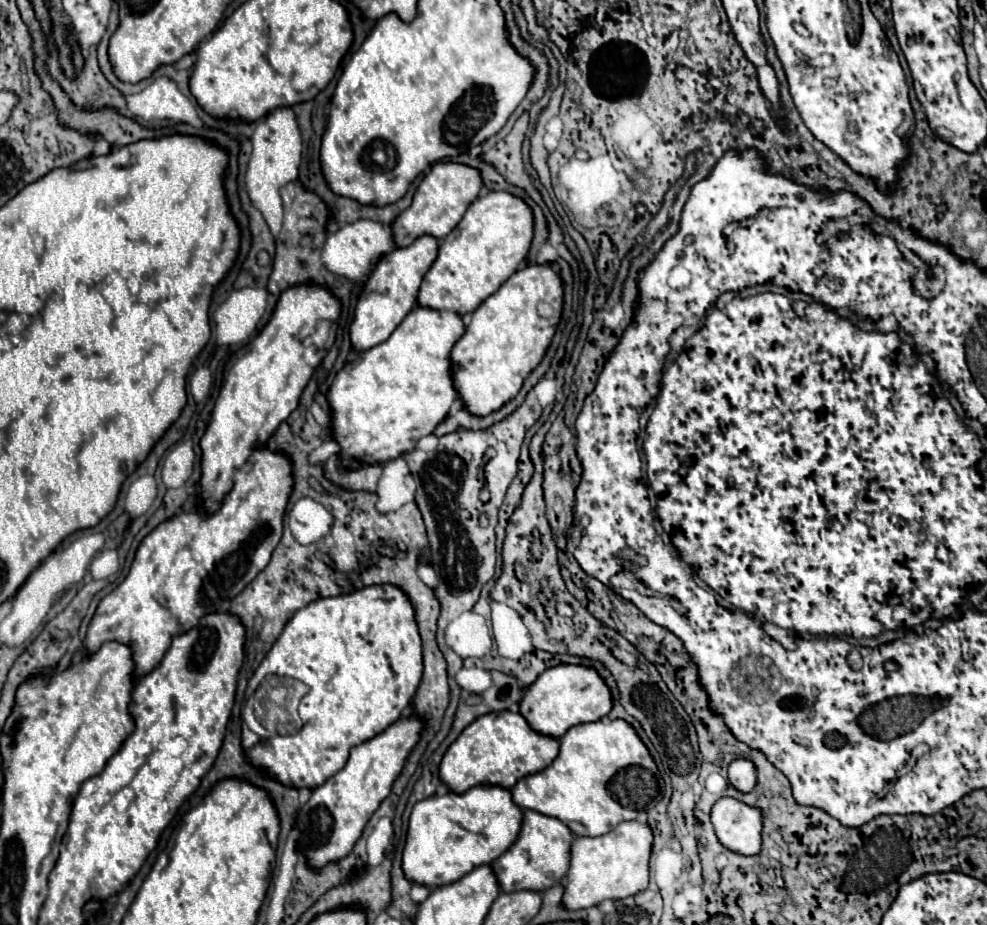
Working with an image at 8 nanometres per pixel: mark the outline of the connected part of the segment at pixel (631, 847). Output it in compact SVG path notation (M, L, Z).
M624 821L600 837L576 837L570 845L570 869L564 883L564 909L588 909L604 899L632 897L648 887L648 859L652 851L652 831L648 823Z

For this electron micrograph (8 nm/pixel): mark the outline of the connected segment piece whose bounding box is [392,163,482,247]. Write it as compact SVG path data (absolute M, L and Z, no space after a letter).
M436 163L418 185L410 207L392 221L396 247L408 247L422 235L432 235L436 239L446 237L460 223L462 215L466 213L468 205L478 197L480 189L482 179L476 169L460 163Z

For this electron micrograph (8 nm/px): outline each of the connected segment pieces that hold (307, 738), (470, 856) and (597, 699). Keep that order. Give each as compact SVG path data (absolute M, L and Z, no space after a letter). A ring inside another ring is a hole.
M372 585L348 595L316 599L286 623L282 635L276 639L248 681L246 697L248 693L256 691L266 675L294 677L310 687L310 695L302 699L304 705L300 707L300 717L308 721L294 735L270 739L256 735L248 729L248 725L242 725L242 747L246 761L266 771L280 785L294 789L316 789L346 765L348 753L354 745L382 733L386 727L398 721L404 709L410 705L422 677L422 641L414 619L414 607L394 585Z
M478 785L468 789L466 793L446 793L442 797L428 797L414 805L410 813L408 833L406 833L406 845L402 851L402 869L404 877L408 881L424 885L428 889L450 885L470 873L472 869L480 865L490 865L512 841L516 841L516 833L520 833L520 821L522 821L522 809L512 801L512 795L508 789L502 787L490 787L490 785Z
M558 665L546 669L526 691L520 701L520 715L540 733L560 739L570 727L604 719L612 709L612 697L600 675L582 665Z

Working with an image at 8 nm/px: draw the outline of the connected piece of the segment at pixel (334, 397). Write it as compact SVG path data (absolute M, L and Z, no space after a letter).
M414 307L384 343L360 353L354 361L346 363L342 371L338 371L326 399L332 411L330 433L340 445L340 459L364 461L364 457L372 457L376 463L386 463L400 457L402 453L412 451L418 439L430 435L436 429L452 403L458 399L450 373L450 351L462 337L464 329L462 317L456 313Z

